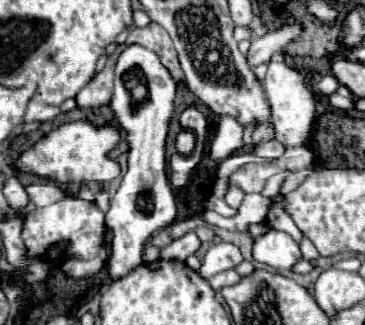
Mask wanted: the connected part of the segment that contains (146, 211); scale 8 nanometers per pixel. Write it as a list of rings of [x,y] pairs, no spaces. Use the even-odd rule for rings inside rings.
[[[132,44],[126,46],[126,50],[120,54],[118,64],[116,64],[116,82],[114,82],[114,96],[112,96],[112,110],[116,114],[118,124],[128,132],[128,172],[122,178],[122,184],[118,192],[114,194],[110,202],[110,210],[106,214],[106,226],[112,230],[112,250],[110,250],[110,278],[122,278],[130,270],[142,264],[142,250],[144,242],[154,230],[162,230],[170,226],[178,218],[178,206],[172,194],[172,188],[166,180],[164,172],[164,144],[166,144],[166,134],[168,134],[168,124],[170,116],[174,112],[174,94],[176,94],[176,82],[166,70],[166,66],[160,62],[156,52]],[[128,72],[142,72],[146,78],[148,94],[146,100],[140,104],[132,102],[130,90],[124,86],[126,74]],[[144,196],[150,196],[150,206],[146,202],[140,202]]]

